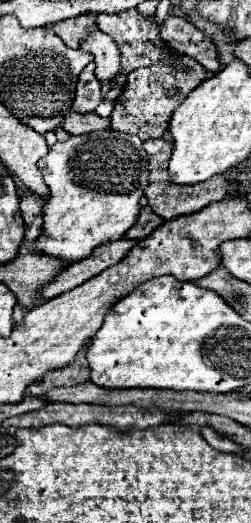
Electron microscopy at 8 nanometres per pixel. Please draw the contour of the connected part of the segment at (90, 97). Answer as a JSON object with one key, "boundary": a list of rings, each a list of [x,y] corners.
{"boundary":[[[87,64],[83,68],[83,72],[79,74],[79,82],[77,82],[77,96],[73,102],[73,110],[75,112],[93,112],[99,102],[103,100],[101,96],[101,82],[95,78],[93,74],[95,64]]]}

